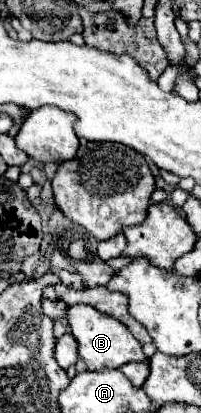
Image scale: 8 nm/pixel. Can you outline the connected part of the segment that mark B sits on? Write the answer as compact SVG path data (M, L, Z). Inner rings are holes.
M75 305L69 307L69 327L79 343L79 355L87 363L89 371L101 371L101 369L117 369L131 361L145 361L145 353L141 349L141 343L135 341L135 337L129 333L129 329L117 321L115 317L97 311L91 305Z

